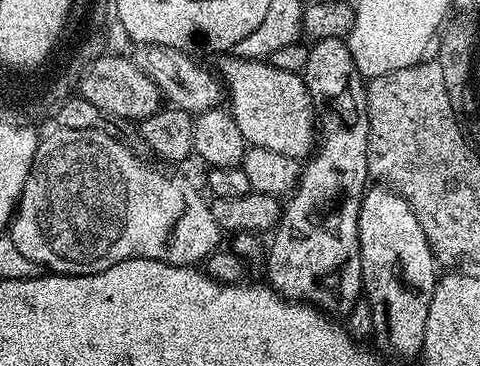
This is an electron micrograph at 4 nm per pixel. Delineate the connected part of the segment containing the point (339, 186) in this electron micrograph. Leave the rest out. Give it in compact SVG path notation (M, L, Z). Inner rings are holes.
M344 38L316 39L309 46L303 77L310 96L320 107L316 115L316 133L319 137L311 157L301 167L301 179L297 182L295 193L284 203L281 221L272 231L273 243L267 246L267 257L264 259L265 270L269 273L267 282L276 294L288 301L304 302L330 315L345 316L363 294L359 260L359 208L361 197L371 182L369 116L361 107L367 86L357 73L349 43Z

